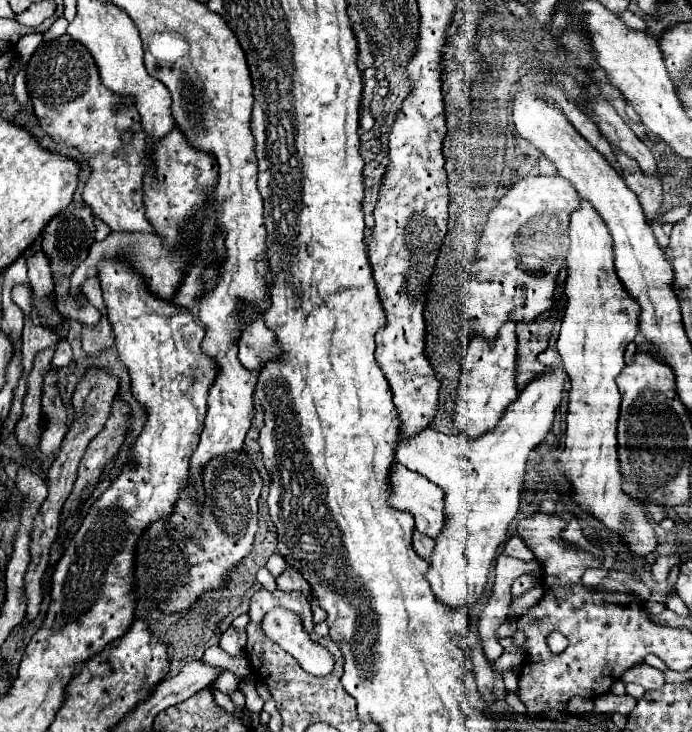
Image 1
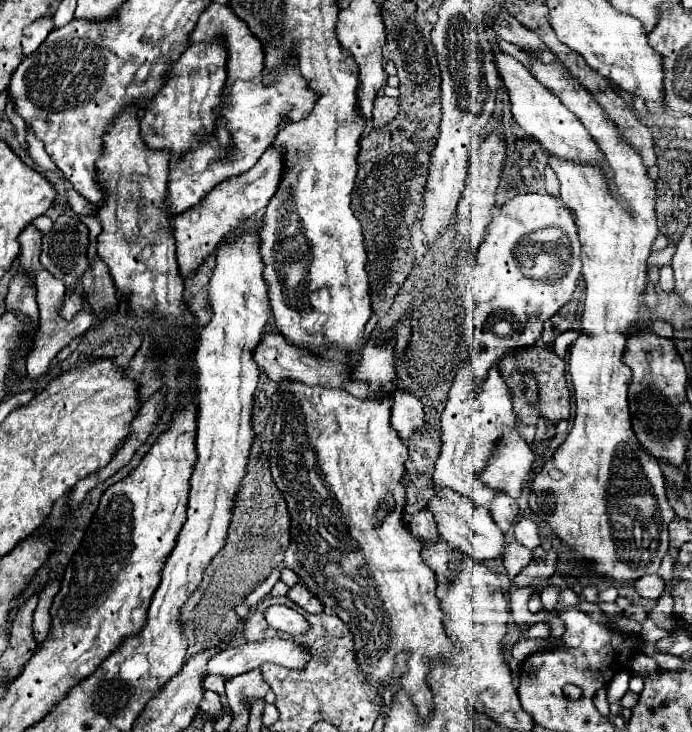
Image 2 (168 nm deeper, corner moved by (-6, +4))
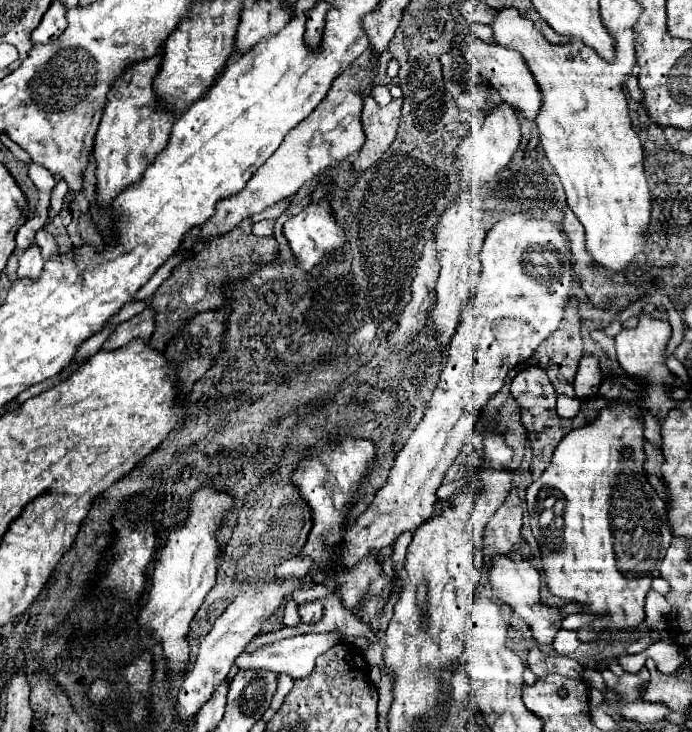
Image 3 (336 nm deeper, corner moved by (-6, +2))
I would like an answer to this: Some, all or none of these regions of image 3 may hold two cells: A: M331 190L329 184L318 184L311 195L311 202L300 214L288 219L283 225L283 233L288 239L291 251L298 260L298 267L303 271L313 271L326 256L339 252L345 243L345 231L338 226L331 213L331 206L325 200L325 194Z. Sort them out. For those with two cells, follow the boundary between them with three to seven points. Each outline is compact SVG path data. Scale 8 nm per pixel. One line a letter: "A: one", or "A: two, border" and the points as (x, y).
A: one

